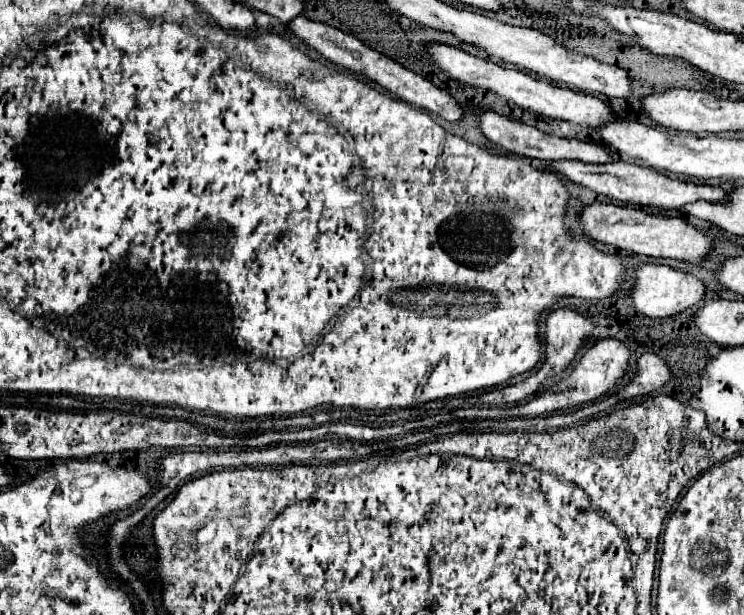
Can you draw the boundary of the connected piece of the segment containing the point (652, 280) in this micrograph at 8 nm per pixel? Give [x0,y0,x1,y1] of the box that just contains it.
[630,262,704,318]

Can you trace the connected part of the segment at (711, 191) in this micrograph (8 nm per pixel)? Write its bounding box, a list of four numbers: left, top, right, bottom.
[546,160,726,208]

